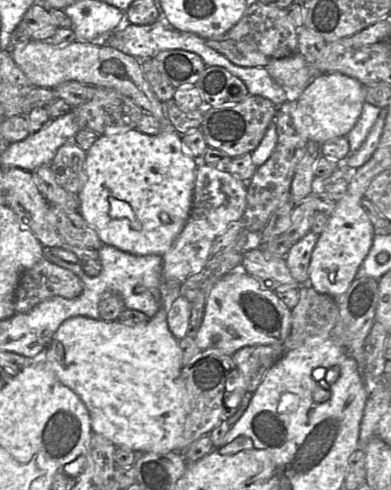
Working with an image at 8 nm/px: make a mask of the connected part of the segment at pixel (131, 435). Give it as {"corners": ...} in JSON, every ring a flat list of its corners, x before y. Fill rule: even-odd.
{"corners":[[164,285,161,295,165,297,165,302,161,302,161,306,157,313,151,317,146,323,126,324,119,320,104,321,102,319,92,319,86,316,74,316,65,320,55,331,52,339,45,350,42,352,40,360,49,366,55,373,59,381,75,392,87,407,93,433,99,434,111,441,117,448,130,451,143,451,145,453,166,453,170,451,179,451,182,448,182,435,188,412,188,392,186,382,182,374,183,356,177,340,168,328,167,311,172,302,180,295,180,285]]}

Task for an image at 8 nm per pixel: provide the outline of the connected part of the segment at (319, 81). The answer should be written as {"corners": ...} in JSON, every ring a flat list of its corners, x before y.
{"corners":[[340,72,316,75,295,96,296,108,292,111,293,122,301,135,309,141,323,144,339,136,346,136,358,121,365,101,365,86,355,78]]}

